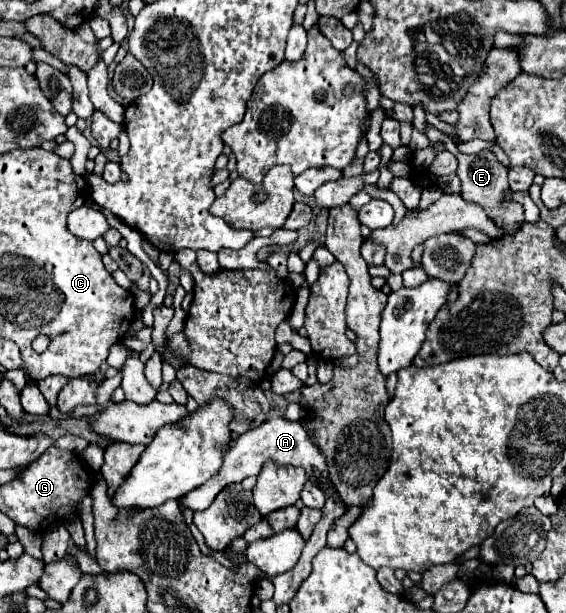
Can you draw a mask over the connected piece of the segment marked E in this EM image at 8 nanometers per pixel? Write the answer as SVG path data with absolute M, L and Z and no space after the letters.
M478 152L478 154L458 154L458 170L456 176L460 178L460 196L468 202L476 202L478 206L484 206L488 210L490 218L496 218L504 230L508 230L506 236L516 234L524 224L524 208L512 198L506 198L504 192L508 190L508 168L502 166L492 152Z

